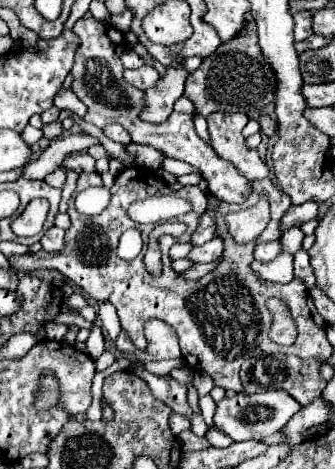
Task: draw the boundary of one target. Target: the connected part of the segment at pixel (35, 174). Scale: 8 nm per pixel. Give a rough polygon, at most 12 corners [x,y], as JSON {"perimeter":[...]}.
{"perimeter":[[84,134],[52,142],[32,160],[20,178],[42,180],[62,164],[68,152],[78,152],[98,138]]}

